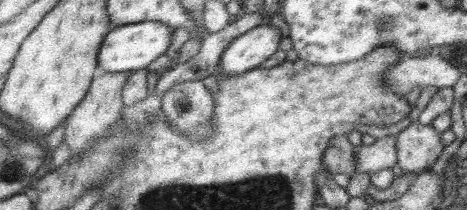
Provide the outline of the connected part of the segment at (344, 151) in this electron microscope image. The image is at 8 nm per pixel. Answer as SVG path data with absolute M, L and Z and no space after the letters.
M347 134L335 135L325 147L323 167L332 175L344 173L352 176L355 171L355 147L350 143Z

